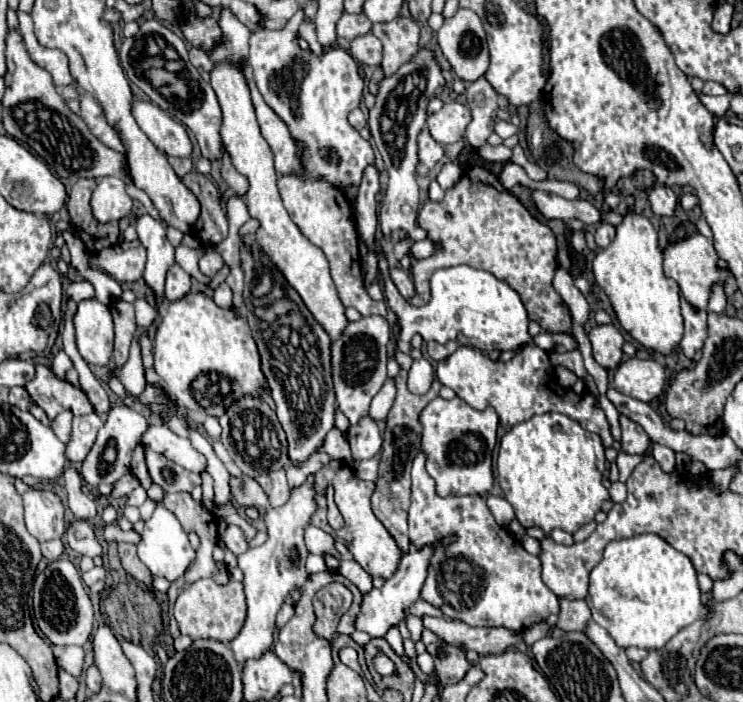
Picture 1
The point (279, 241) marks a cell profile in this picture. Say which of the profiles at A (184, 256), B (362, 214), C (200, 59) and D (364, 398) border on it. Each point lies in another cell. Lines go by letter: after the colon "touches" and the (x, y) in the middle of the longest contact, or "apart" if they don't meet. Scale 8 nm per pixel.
A: apart
B: apart
C: touches (210, 62)
D: touches (342, 333)

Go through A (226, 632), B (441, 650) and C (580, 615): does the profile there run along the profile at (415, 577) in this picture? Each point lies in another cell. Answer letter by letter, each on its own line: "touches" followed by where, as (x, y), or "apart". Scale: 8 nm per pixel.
A: apart
B: apart
C: apart

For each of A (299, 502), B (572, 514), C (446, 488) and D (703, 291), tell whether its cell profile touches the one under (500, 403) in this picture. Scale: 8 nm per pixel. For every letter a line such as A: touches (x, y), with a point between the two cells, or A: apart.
A: apart
B: touches (567, 417)
C: touches (480, 409)
D: apart

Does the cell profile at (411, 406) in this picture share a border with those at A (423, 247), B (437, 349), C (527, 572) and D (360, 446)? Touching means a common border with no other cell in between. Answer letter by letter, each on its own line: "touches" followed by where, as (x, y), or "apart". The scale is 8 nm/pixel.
A: apart
B: apart
C: touches (410, 496)
D: touches (382, 440)

